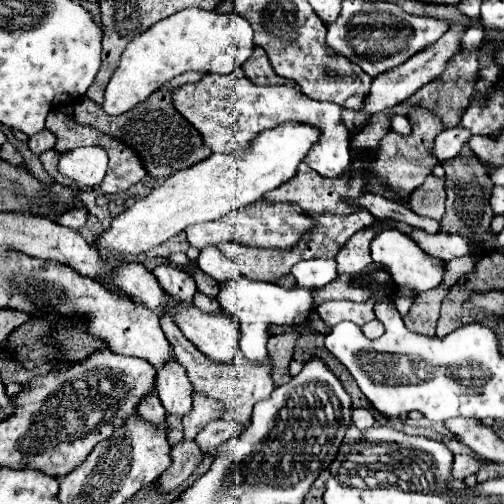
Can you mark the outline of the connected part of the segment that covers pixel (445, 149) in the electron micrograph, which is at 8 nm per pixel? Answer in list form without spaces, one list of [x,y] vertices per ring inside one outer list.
[[[456,126],[456,128],[450,128],[450,130],[442,130],[438,136],[436,136],[436,144],[434,144],[434,152],[436,152],[436,158],[440,164],[452,160],[460,150],[462,146],[468,142],[472,134],[464,128],[464,126]]]

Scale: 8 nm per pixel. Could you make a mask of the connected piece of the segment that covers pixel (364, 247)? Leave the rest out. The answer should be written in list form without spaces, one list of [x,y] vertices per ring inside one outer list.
[[[372,226],[366,230],[360,230],[358,234],[354,234],[336,254],[336,262],[338,262],[338,274],[358,274],[362,272],[368,262],[372,262],[370,258],[370,240],[382,232],[384,228]]]

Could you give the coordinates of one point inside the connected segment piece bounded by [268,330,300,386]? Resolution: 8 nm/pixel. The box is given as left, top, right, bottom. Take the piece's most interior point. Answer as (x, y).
(280, 346)

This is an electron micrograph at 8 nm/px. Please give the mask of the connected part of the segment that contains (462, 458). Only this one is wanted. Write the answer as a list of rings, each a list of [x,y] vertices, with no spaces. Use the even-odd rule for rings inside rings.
[[[460,454],[460,456],[454,456],[454,468],[452,468],[452,474],[456,478],[466,478],[474,472],[478,472],[480,466],[488,464],[488,460],[484,458],[476,458],[476,456],[466,456],[466,454]]]

